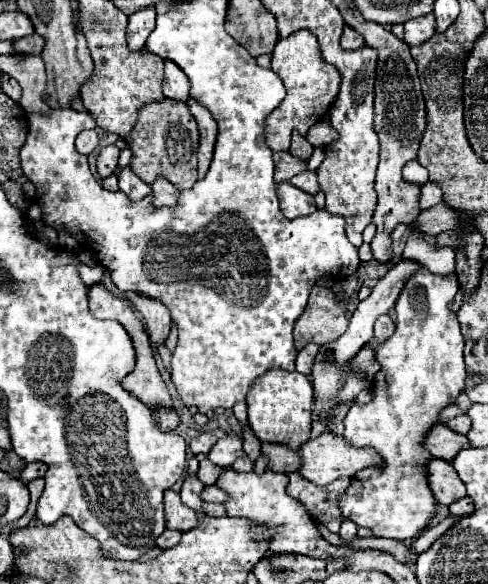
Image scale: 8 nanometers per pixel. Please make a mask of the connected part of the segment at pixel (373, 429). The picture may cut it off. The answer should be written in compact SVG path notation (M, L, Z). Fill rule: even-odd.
M419 268L413 276L409 276L407 284L403 286L395 302L397 328L393 336L387 338L385 342L377 342L375 338L369 340L369 346L375 352L375 358L381 366L373 380L375 396L371 402L363 406L351 406L349 414L343 420L345 424L343 434L351 442L351 446L375 448L383 456L385 466L381 470L369 468L355 474L349 490L345 492L343 498L339 498L339 506L345 518L351 518L357 526L371 528L373 536L385 536L395 540L415 538L427 526L429 518L437 508L437 502L427 484L427 468L425 468L425 464L433 456L425 448L421 448L421 442L429 432L429 426L433 426L433 422L439 422L439 410L453 404L457 394L465 386L463 334L455 312L449 308L457 292L459 292L459 284L455 282L455 274L439 276L429 272L427 268Z

